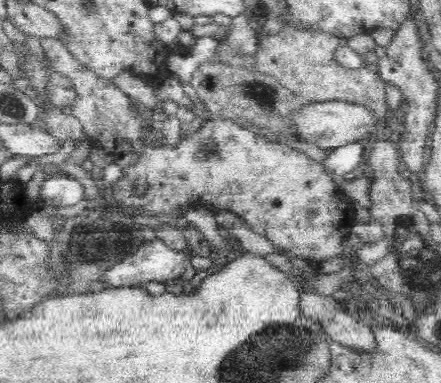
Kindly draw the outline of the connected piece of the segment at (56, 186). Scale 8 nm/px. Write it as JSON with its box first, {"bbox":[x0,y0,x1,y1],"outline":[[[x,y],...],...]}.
{"bbox":[39,176,94,208],"outline":[[[64,176],[48,177],[42,183],[42,191],[40,191],[39,197],[42,197],[42,201],[48,203],[50,207],[59,208],[76,205],[89,196],[94,195],[87,193],[79,181]]]}

